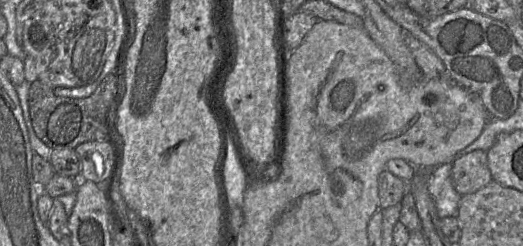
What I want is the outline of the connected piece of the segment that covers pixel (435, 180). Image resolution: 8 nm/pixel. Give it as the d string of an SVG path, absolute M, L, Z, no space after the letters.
M452 162L433 169L429 178L429 192L434 200L438 216L457 217L462 196L455 190L452 178Z

